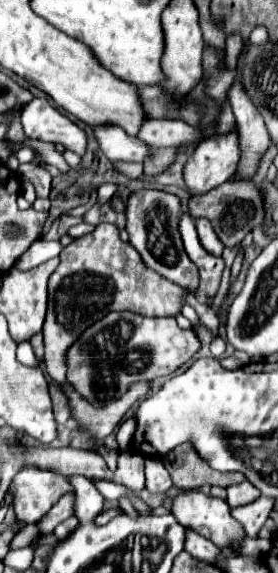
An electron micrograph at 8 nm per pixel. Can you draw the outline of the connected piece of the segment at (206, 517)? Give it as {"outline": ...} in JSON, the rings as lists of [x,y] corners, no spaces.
{"outline":[[[201,491],[179,493],[173,499],[171,513],[183,527],[195,529],[219,547],[231,545],[239,549],[239,541],[245,535],[239,523],[231,517],[229,505],[223,499]]]}

